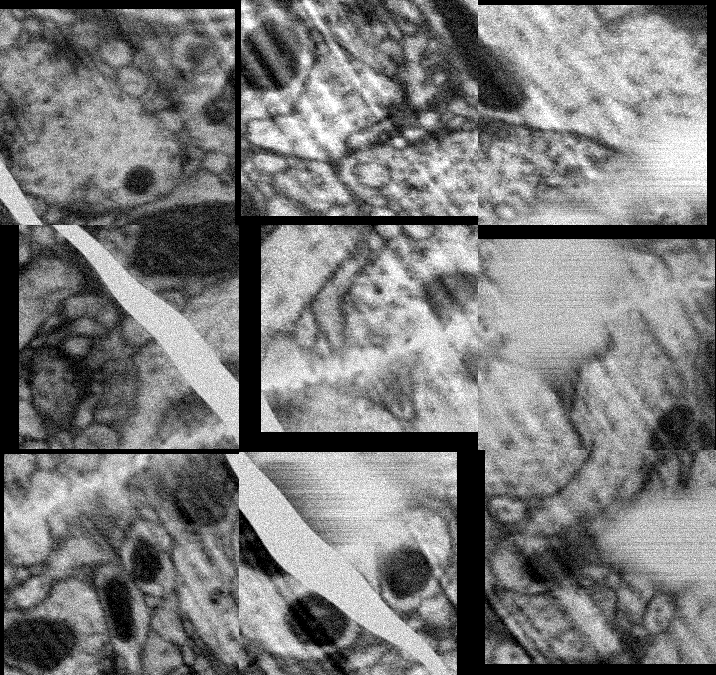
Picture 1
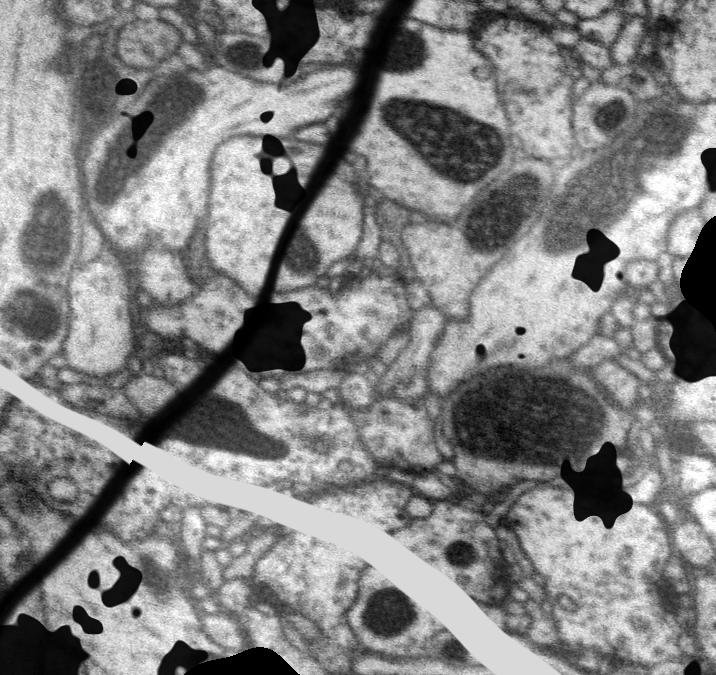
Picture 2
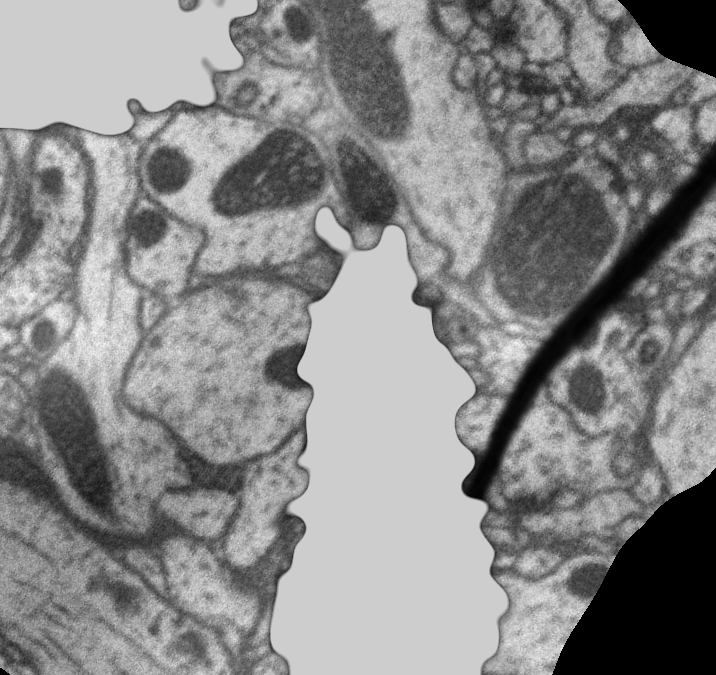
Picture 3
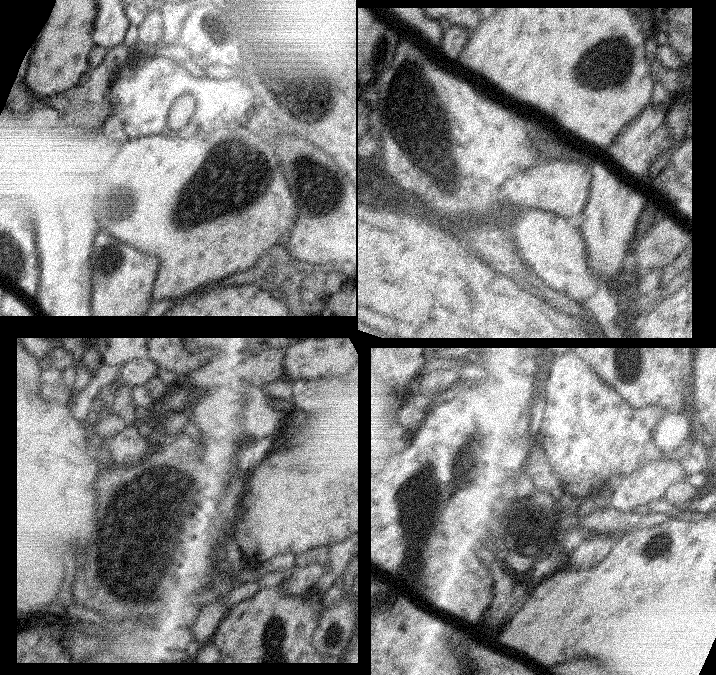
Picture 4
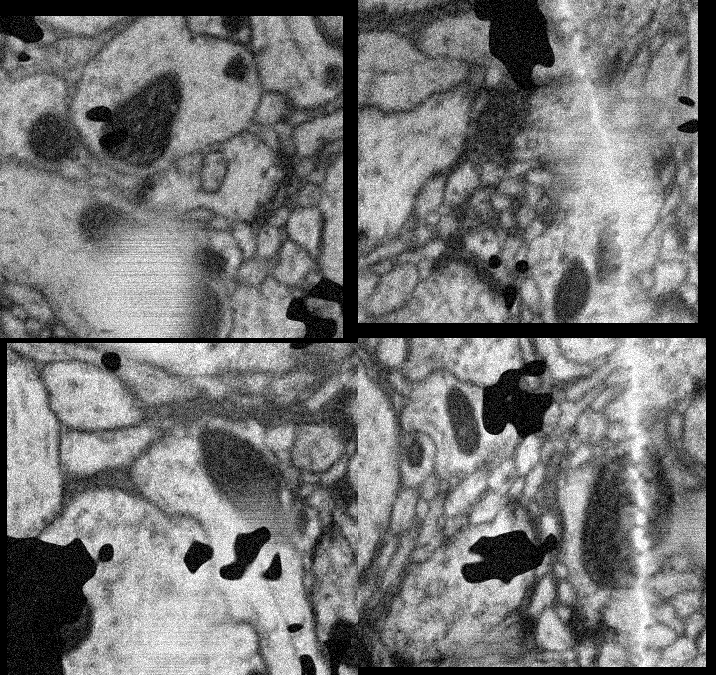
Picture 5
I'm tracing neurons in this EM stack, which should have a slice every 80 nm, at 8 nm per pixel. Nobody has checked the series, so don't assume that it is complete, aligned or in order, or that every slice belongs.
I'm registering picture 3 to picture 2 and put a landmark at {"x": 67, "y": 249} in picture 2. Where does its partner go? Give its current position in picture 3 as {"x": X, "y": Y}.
{"x": 148, "y": 592}

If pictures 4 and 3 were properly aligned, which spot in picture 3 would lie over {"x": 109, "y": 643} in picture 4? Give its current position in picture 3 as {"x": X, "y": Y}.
{"x": 485, "y": 334}

